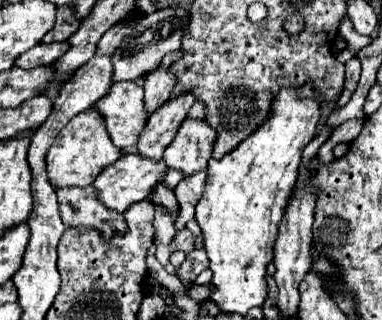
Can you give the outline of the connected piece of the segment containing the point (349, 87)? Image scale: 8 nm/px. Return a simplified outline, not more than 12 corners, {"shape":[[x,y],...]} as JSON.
{"shape":[[354,56],[346,62],[346,82],[336,106],[348,104],[358,86],[360,64]]}

